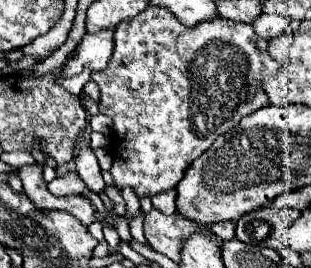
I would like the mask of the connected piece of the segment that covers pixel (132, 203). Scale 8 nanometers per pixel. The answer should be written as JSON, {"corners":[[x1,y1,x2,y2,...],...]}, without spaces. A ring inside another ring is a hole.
{"corners":[[129,187,121,189,121,193,123,193,123,199,125,199,125,203,127,203,125,219,131,221,131,219,137,215,137,211,139,211,139,197,137,197,137,195,133,193,133,189,129,189]]}

